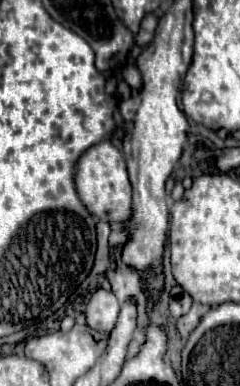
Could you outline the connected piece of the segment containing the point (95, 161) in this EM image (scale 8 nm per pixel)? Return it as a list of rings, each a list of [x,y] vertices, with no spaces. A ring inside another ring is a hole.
[[[103,139],[101,143],[95,143],[81,155],[81,159],[77,159],[75,187],[79,199],[93,217],[117,223],[125,223],[131,217],[131,183],[127,177],[125,157],[111,141]]]

